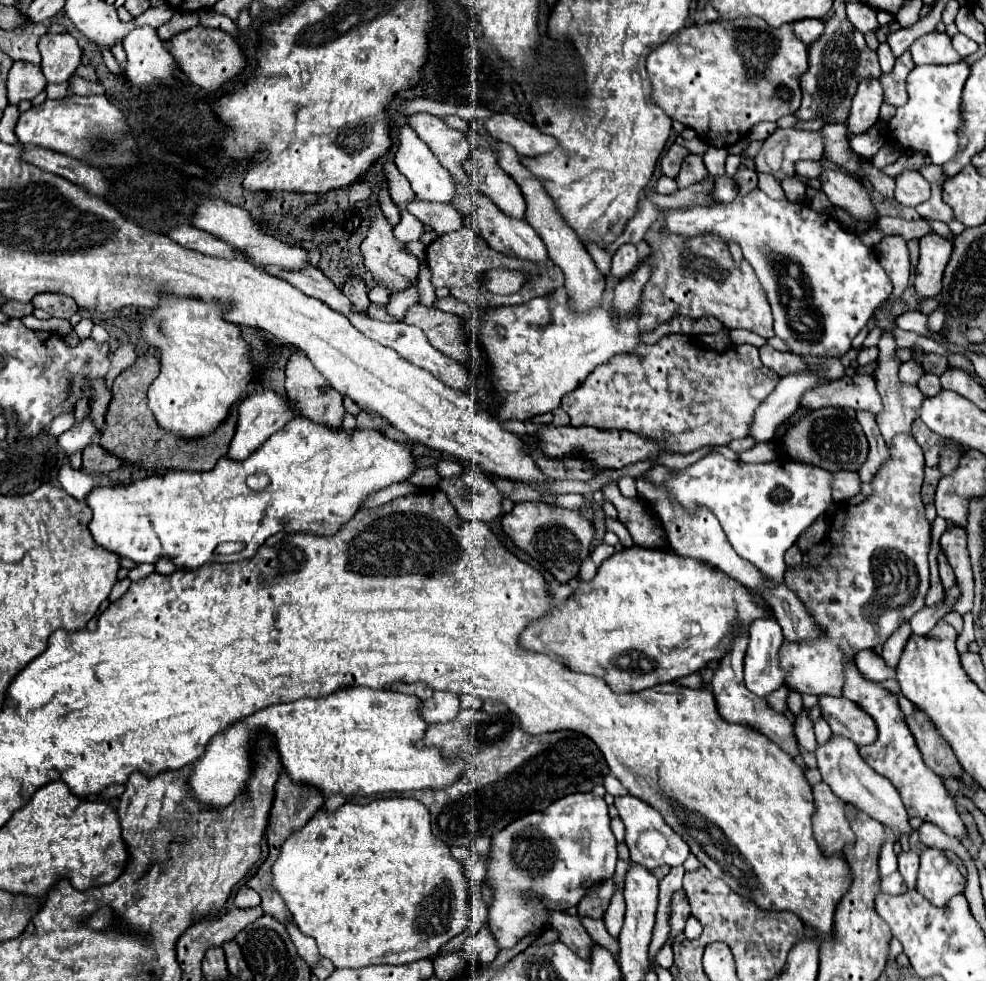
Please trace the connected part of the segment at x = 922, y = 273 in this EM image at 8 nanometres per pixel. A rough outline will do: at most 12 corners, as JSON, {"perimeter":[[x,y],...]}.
{"perimeter":[[935,232],[921,238],[915,292],[933,298],[951,250]]}

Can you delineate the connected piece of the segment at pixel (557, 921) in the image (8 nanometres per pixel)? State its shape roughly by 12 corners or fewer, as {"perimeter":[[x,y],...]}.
{"perimeter":[[549,912],[549,928],[585,960],[595,942],[577,916]]}

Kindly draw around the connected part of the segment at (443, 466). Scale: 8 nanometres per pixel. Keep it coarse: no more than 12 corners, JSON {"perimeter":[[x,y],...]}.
{"perimeter":[[439,460],[435,470],[441,478],[463,474],[453,460]]}

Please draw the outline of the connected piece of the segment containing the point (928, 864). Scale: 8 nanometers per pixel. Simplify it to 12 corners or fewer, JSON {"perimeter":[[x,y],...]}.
{"perimeter":[[943,850],[921,854],[917,892],[933,906],[963,894]]}

